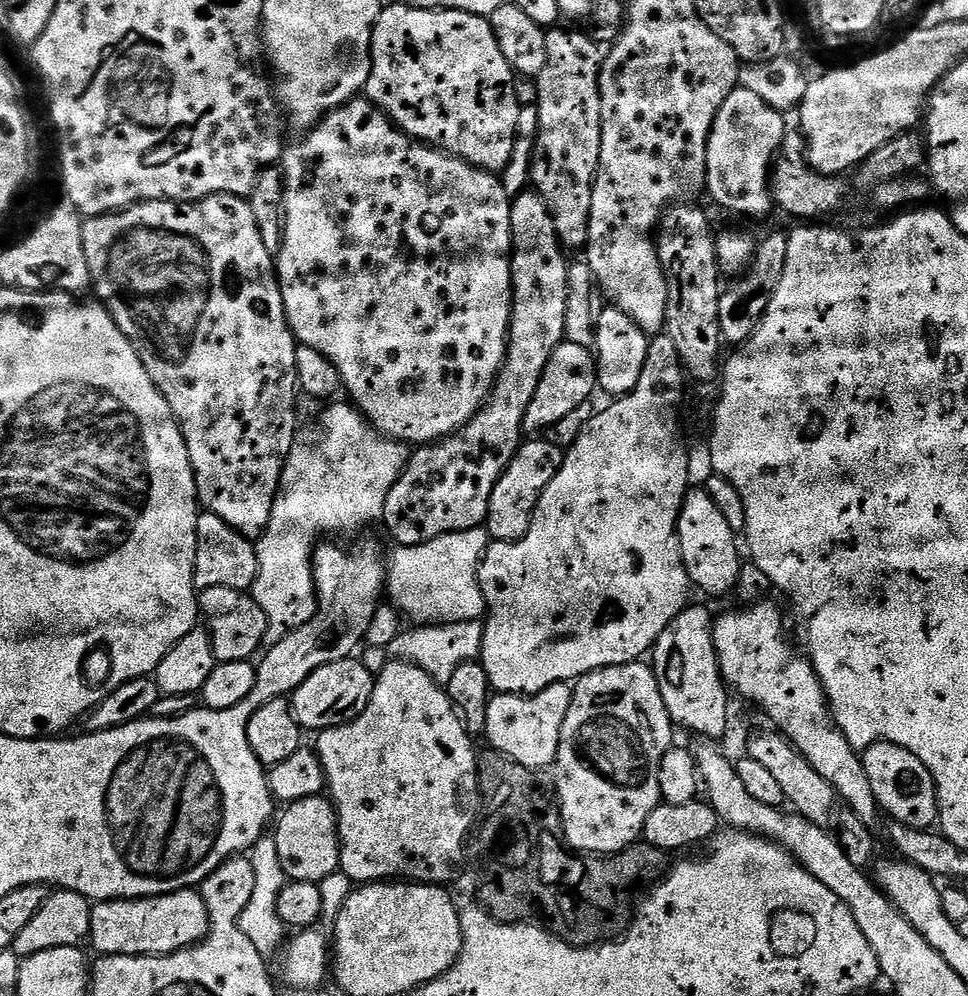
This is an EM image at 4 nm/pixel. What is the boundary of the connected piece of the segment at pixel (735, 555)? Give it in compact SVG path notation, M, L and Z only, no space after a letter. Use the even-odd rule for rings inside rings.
M692 490L684 497L684 508L676 524L676 537L680 540L680 553L688 579L695 587L697 584L702 591L720 596L738 584L742 567L740 568L740 552L736 549L737 533L730 530L726 518L722 518L718 506L714 506L707 491Z

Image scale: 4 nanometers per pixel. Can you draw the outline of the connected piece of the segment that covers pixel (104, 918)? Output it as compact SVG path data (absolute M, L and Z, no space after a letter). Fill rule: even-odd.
M183 888L165 896L144 896L140 900L106 900L92 904L92 917L90 918L90 945L100 956L169 956L172 952L181 952L193 944L200 943L208 935L208 901L200 895L199 891Z

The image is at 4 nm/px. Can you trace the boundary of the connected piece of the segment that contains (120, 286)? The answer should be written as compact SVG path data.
M208 196L195 202L177 202L174 200L145 200L125 208L123 212L110 212L107 216L93 216L82 223L82 246L86 250L86 262L90 266L92 288L95 299L107 308L114 318L118 330L134 346L146 374L154 386L166 398L177 426L182 430L188 447L188 457L192 473L196 479L197 501L207 511L213 512L222 522L236 528L243 536L258 538L270 522L274 510L276 492L280 488L280 479L284 473L284 464L293 455L292 443L296 440L296 396L298 381L296 378L296 349L298 341L288 324L284 299L280 293L280 282L276 278L276 265L273 253L266 250L258 222L254 222L252 205L247 199L238 196Z

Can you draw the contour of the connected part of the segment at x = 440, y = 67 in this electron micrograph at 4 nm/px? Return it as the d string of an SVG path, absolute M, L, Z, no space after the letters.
M396 2L383 9L376 25L372 31L372 69L366 89L367 99L371 100L377 108L381 108L387 114L389 120L413 141L427 144L448 153L449 156L456 156L484 172L493 174L503 173L503 168L512 160L516 152L516 131L520 128L520 100L516 97L517 73L512 71L510 62L506 62L506 54L498 46L498 38L494 34L491 23L485 17L475 16L469 12L446 12L443 10L422 10L411 8L403 2Z

